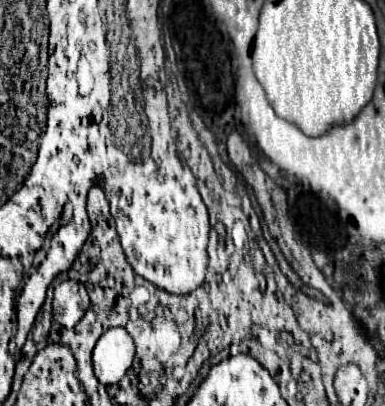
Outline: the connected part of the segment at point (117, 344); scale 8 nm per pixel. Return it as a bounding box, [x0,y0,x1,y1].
[94,329,134,383]

